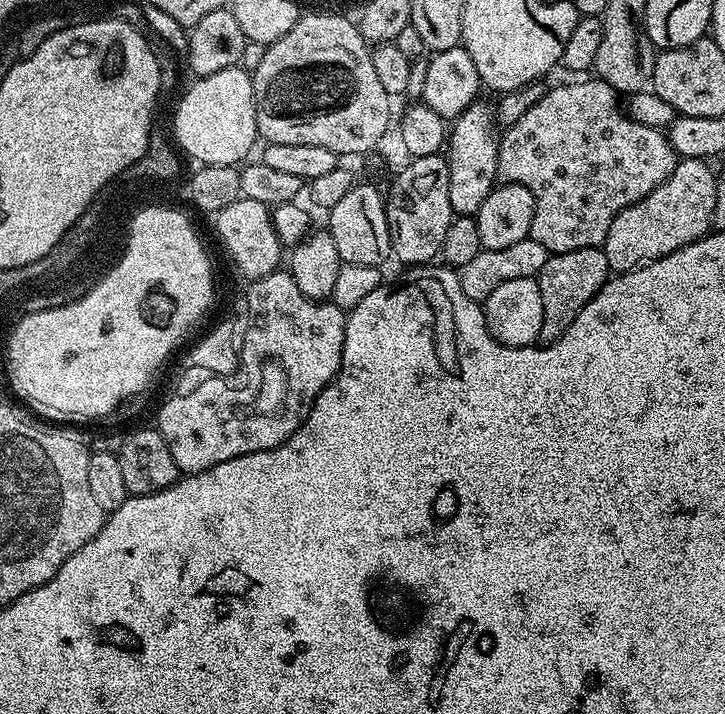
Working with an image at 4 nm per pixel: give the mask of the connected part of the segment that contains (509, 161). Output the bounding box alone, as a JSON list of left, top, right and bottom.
[496,78,678,254]

